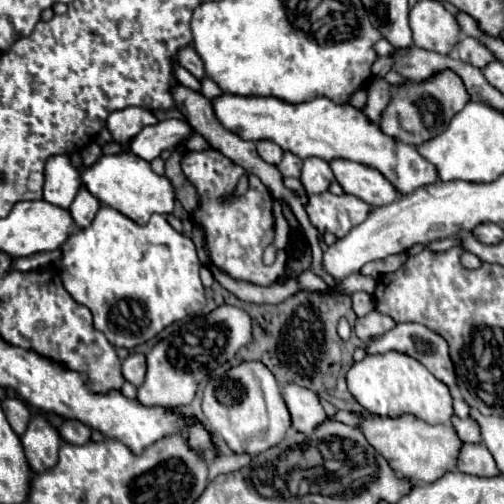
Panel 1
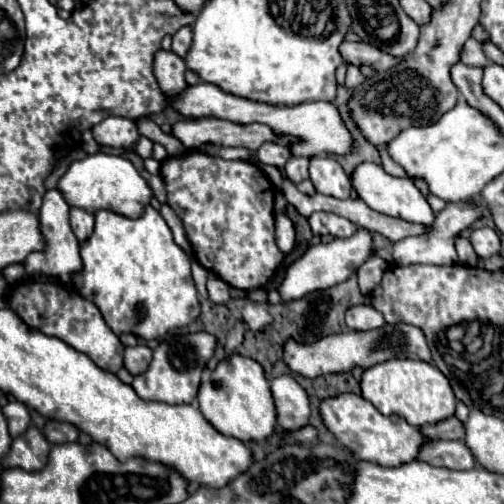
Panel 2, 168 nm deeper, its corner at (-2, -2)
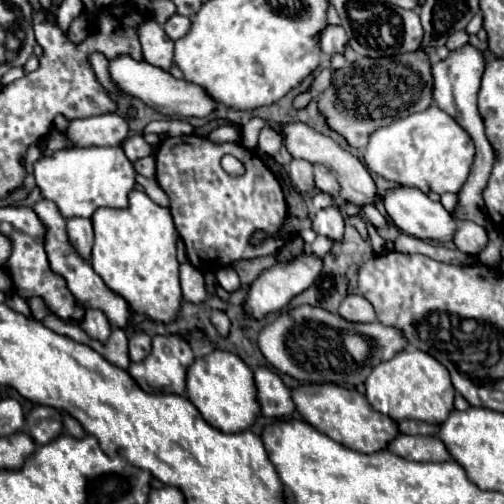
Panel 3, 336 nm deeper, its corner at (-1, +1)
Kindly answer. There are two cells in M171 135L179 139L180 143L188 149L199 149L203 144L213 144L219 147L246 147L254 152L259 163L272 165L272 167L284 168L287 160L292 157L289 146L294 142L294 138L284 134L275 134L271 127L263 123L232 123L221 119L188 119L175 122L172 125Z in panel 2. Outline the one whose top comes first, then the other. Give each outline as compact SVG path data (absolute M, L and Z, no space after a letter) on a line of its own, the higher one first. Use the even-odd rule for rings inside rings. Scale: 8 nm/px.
M184 118L181 121L175 122L172 125L171 135L179 139L180 143L188 149L199 149L203 144L213 144L219 147L246 147L255 152L263 143L273 142L283 147L288 147L294 142L294 138L284 134L275 134L271 127L263 123L232 123L221 119L188 119Z
M265 142L254 152L254 156L263 165L272 165L272 167L281 169L281 167L285 167L287 160L292 157L292 153L288 147L273 142Z

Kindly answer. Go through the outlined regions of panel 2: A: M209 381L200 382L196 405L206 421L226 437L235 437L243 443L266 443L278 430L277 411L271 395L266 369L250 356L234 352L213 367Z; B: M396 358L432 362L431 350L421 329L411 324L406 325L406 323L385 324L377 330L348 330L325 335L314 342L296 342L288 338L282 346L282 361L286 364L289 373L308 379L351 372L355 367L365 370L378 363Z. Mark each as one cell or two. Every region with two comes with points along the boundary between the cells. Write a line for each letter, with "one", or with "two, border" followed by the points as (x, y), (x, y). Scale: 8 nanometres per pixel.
A: one
B: one

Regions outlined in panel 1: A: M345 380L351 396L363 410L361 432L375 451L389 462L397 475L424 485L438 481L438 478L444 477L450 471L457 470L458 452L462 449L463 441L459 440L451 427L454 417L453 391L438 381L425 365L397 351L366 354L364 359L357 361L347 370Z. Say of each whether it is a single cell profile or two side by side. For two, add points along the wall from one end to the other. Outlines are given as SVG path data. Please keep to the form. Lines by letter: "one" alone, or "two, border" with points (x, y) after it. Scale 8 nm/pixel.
A: two, border (363, 413), (382, 417), (412, 414), (431, 424), (450, 423)

